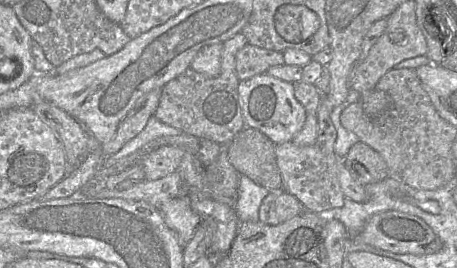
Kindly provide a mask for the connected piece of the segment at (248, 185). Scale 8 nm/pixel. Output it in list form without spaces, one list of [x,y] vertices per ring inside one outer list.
[[[240,176],[238,199],[235,203],[240,222],[258,222],[260,206],[269,193],[266,187],[256,184],[246,176]]]

